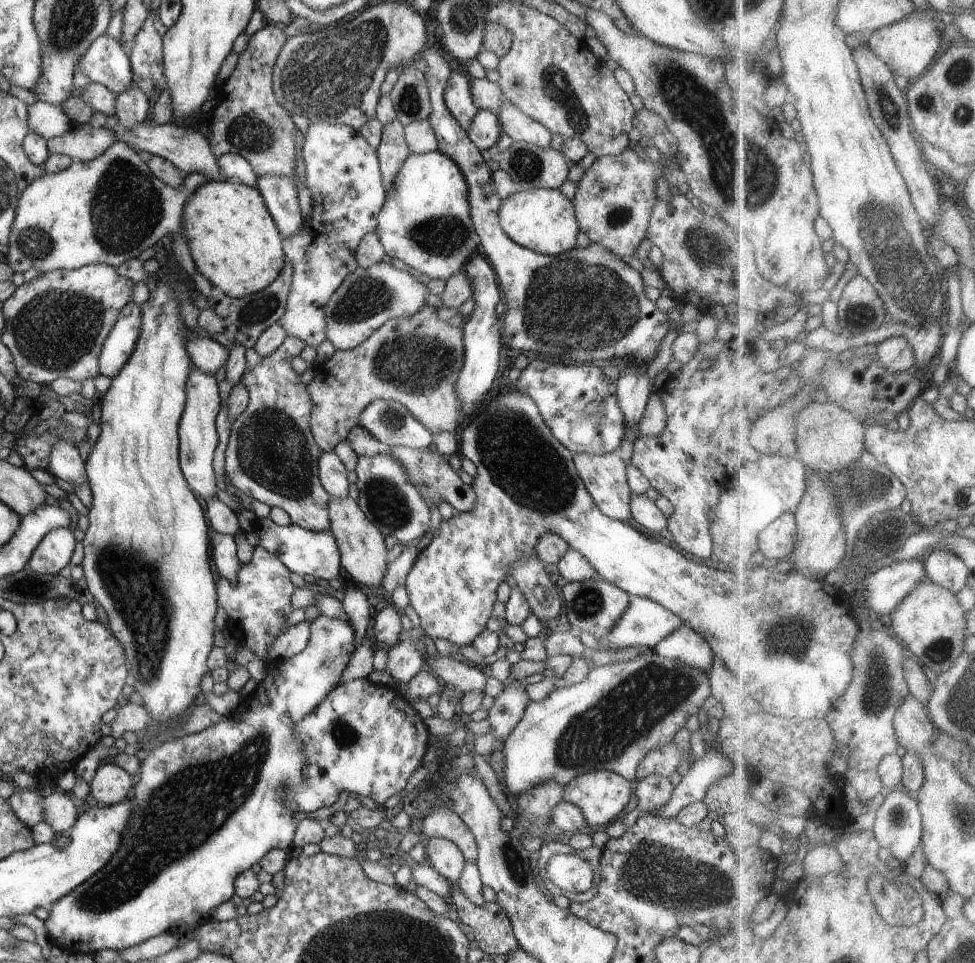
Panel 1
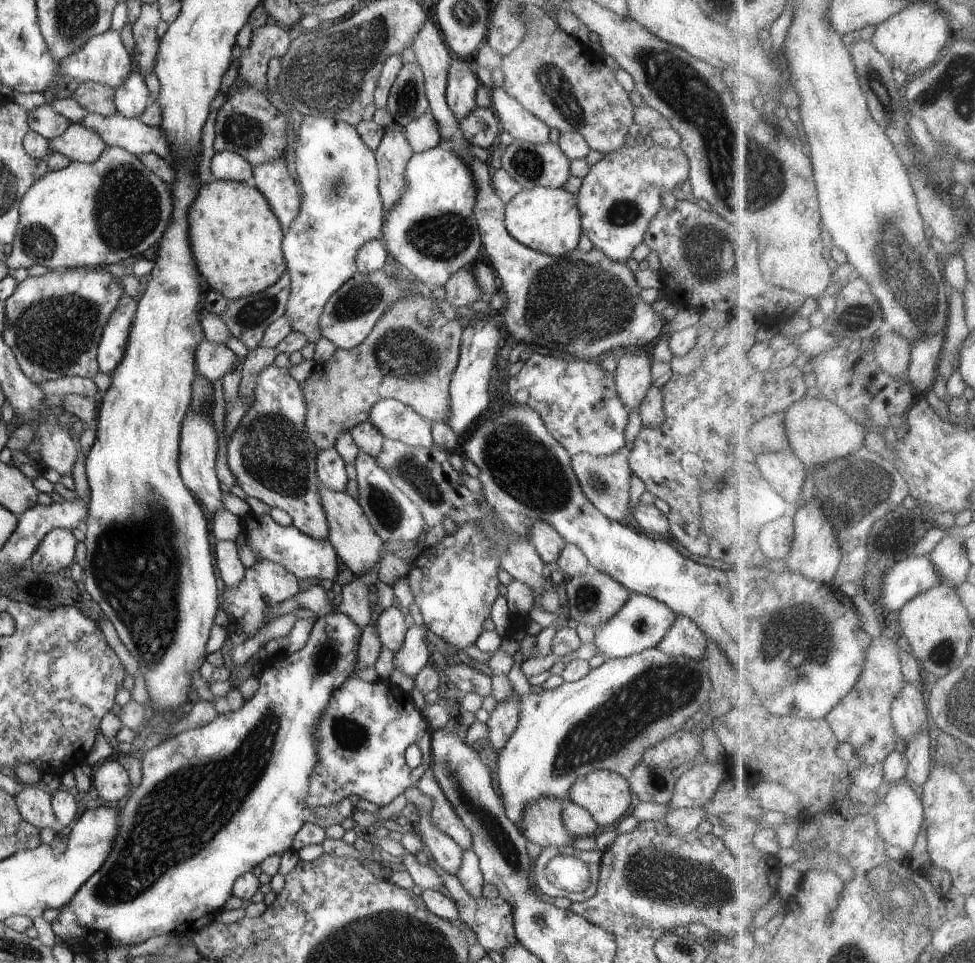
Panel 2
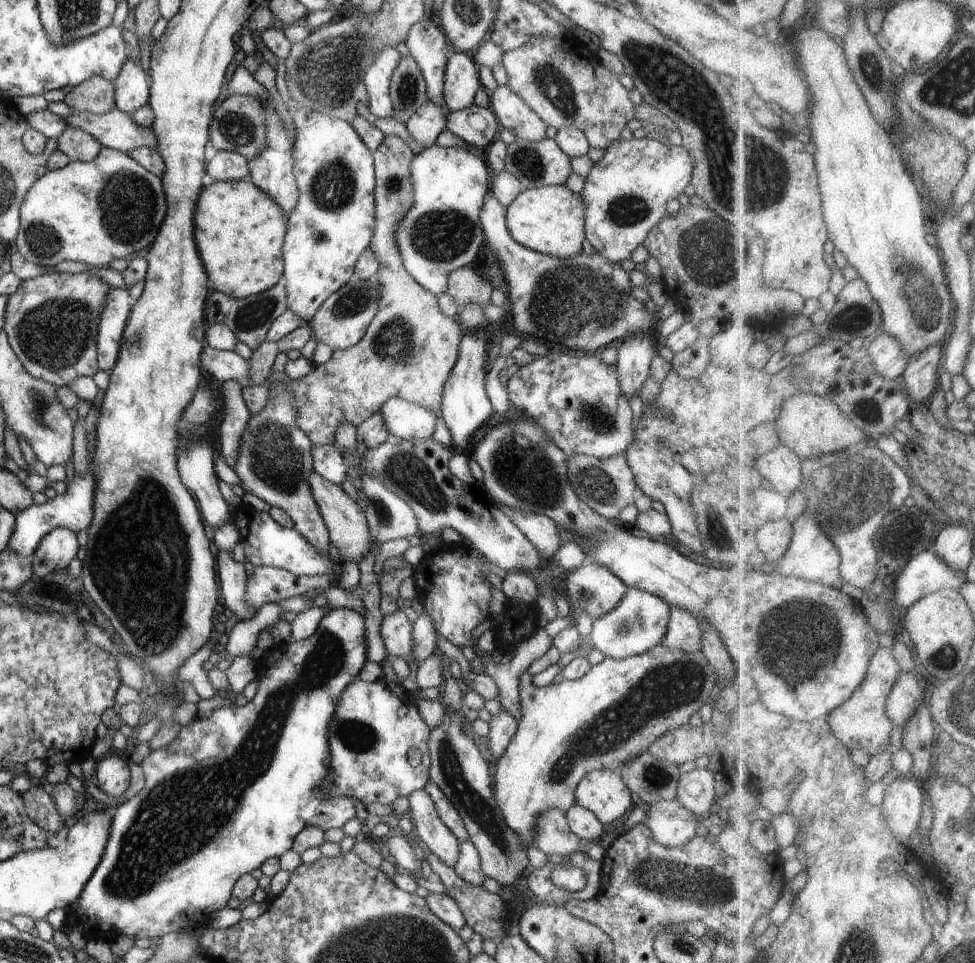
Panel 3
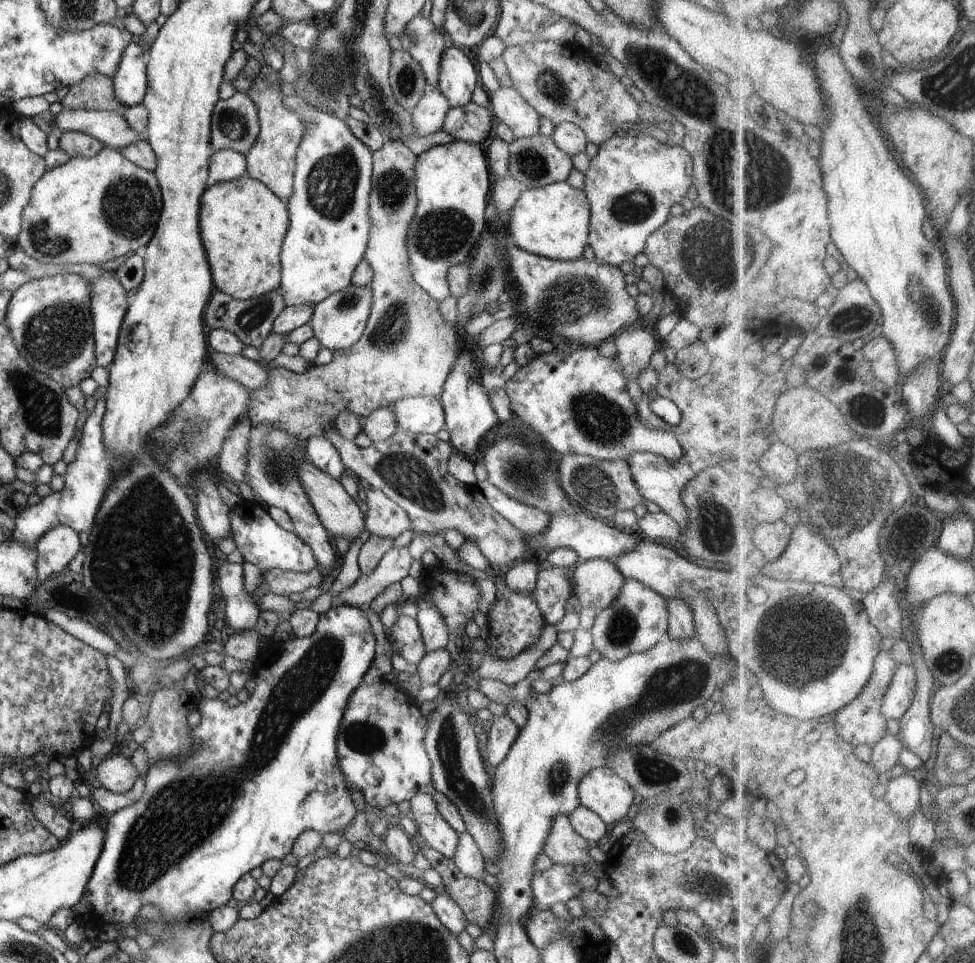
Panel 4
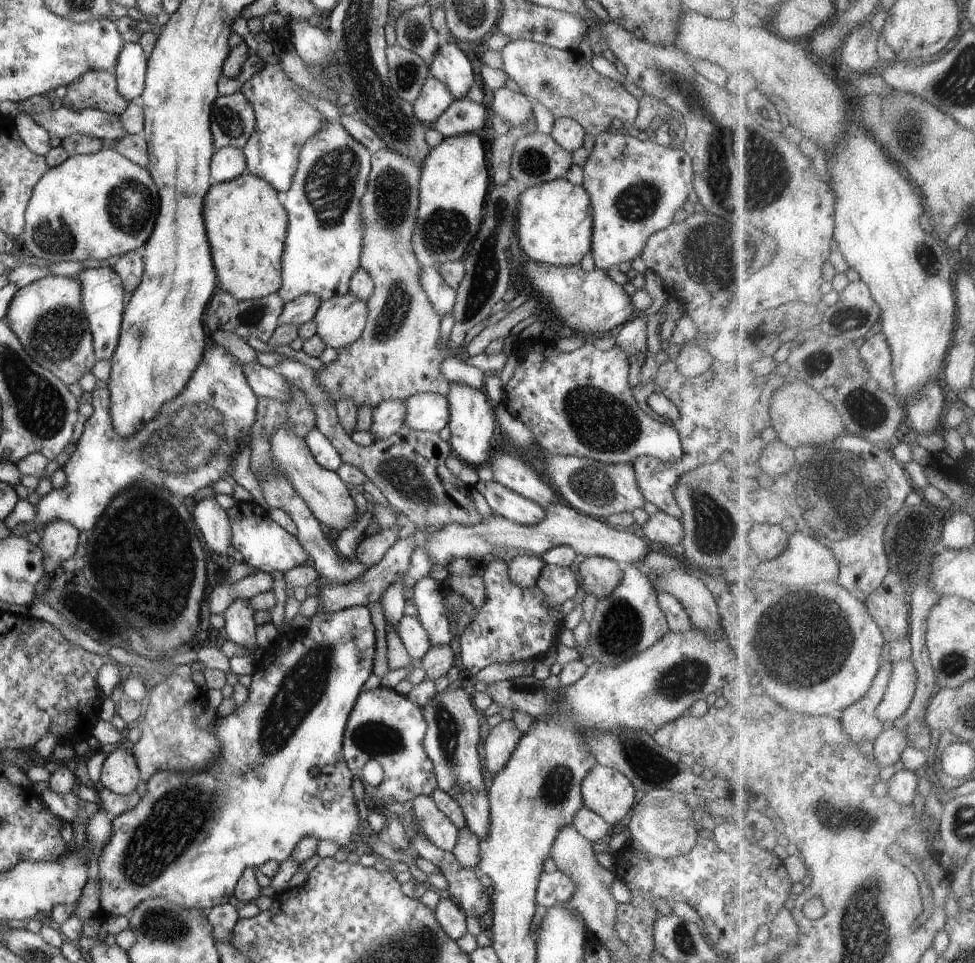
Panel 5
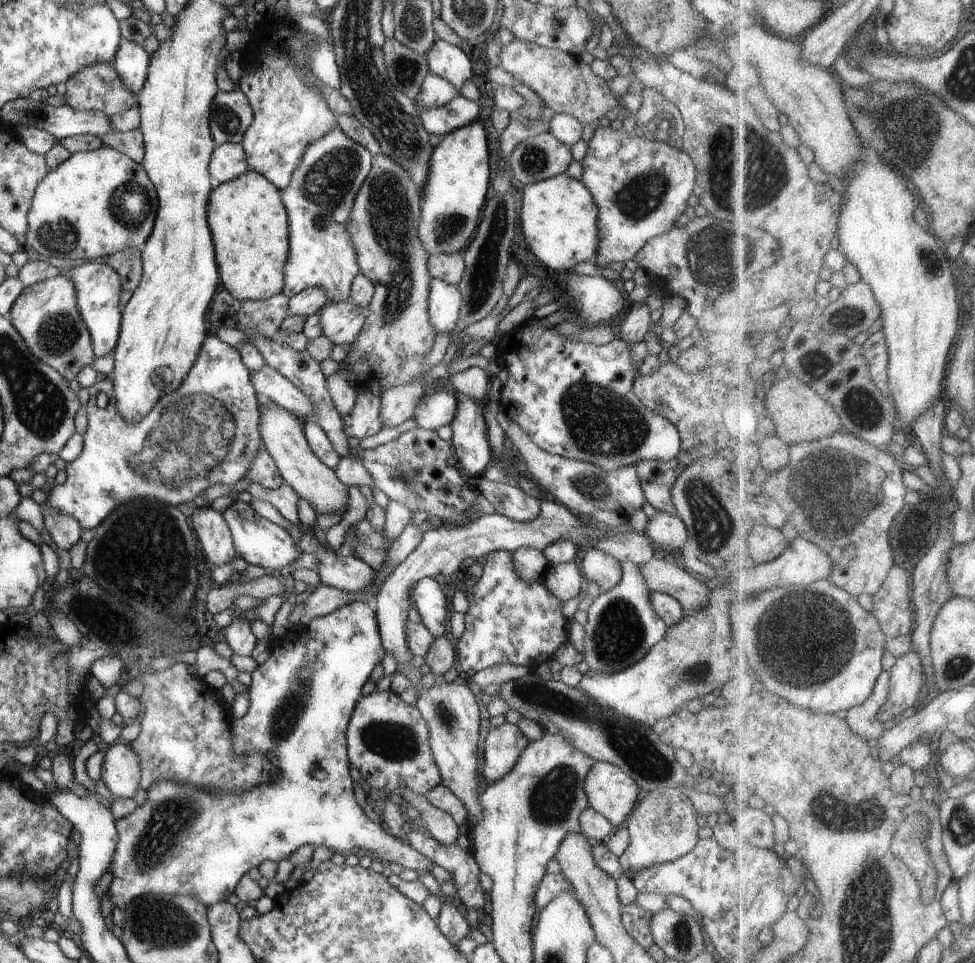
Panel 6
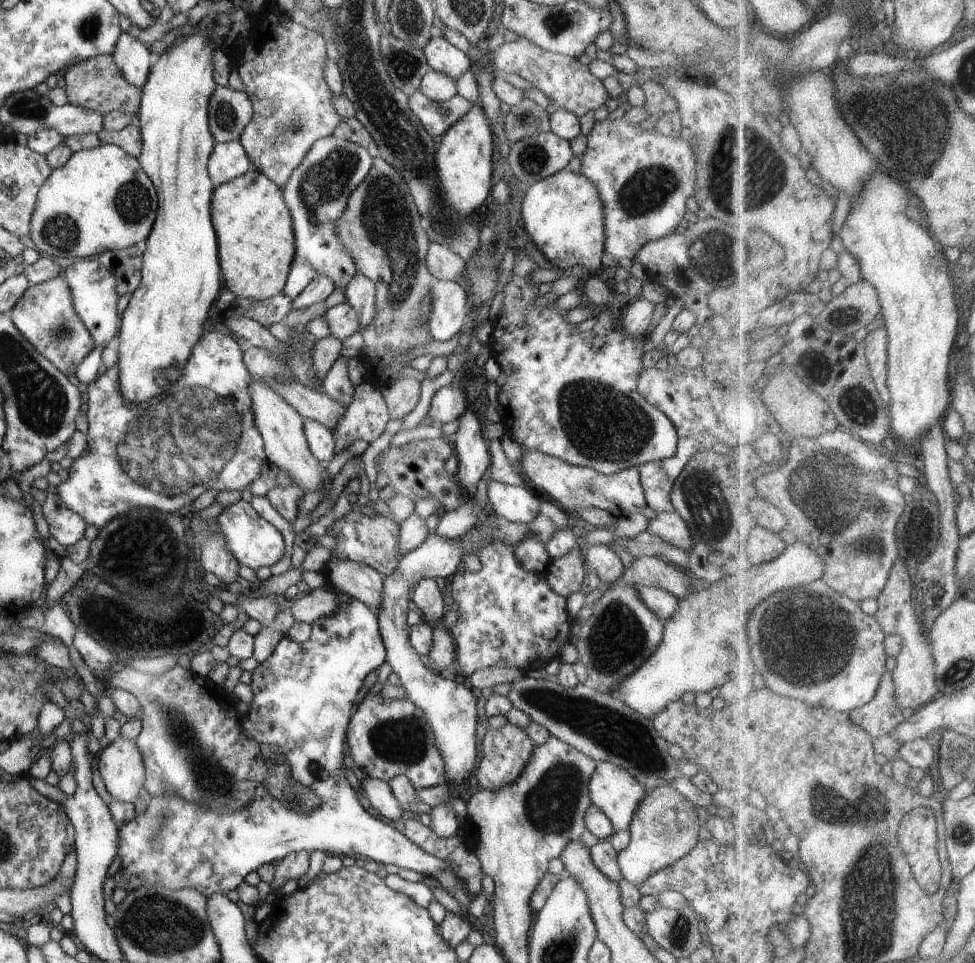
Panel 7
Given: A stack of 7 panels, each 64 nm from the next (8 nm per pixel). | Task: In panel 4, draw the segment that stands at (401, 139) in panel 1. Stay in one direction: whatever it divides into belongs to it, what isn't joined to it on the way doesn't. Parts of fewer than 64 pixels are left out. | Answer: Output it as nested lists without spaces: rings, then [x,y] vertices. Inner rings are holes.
[[[387,139],[384,146],[373,152],[372,192],[370,192],[370,236],[368,248],[364,251],[364,260],[372,266],[372,310],[366,328],[356,344],[350,348],[333,351],[330,363],[310,367],[298,374],[285,367],[272,368],[268,372],[268,384],[258,390],[248,390],[250,396],[250,412],[248,418],[251,426],[266,424],[268,432],[282,430],[286,434],[294,434],[300,440],[308,438],[326,438],[326,428],[335,426],[336,418],[342,410],[352,412],[358,420],[368,418],[379,408],[390,407],[398,400],[406,397],[428,396],[440,398],[444,382],[448,378],[457,360],[460,344],[459,330],[456,324],[447,323],[438,309],[438,302],[416,284],[412,278],[412,268],[408,260],[406,236],[410,222],[414,218],[418,197],[416,196],[416,166],[418,155],[400,140]]]

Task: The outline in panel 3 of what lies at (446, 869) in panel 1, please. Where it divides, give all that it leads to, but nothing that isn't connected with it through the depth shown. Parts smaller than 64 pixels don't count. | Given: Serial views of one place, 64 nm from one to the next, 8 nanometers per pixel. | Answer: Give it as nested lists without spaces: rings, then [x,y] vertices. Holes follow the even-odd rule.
[[[424,789],[414,790],[407,797],[409,801],[408,818],[413,823],[416,839],[422,840],[428,850],[438,856],[444,864],[454,868],[460,858],[460,846],[456,836],[444,826],[436,816],[434,801]]]

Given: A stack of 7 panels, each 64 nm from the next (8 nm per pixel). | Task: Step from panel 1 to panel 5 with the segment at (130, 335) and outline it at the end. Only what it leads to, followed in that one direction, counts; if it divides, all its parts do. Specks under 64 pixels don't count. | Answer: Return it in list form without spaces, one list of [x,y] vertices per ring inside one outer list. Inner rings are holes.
[[[111,267],[87,268],[75,278],[80,280],[82,286],[82,306],[84,314],[88,320],[91,335],[93,336],[93,346],[97,362],[110,360],[116,350],[122,317],[124,314],[124,294],[126,293],[122,286],[122,281],[116,271]]]

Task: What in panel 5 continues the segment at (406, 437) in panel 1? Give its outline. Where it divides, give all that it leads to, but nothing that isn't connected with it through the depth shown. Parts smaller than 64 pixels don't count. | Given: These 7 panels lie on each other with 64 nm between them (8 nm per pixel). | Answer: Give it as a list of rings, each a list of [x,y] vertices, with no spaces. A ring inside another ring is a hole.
[[[418,393],[404,399],[404,404],[408,410],[406,418],[404,418],[404,425],[412,430],[438,434],[442,428],[448,426],[450,404],[448,404],[446,396]]]

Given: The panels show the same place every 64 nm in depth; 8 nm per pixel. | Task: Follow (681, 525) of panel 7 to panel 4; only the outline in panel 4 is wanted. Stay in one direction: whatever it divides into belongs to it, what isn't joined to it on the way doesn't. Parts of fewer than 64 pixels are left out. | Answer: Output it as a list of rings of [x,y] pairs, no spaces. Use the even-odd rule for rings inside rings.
[[[664,511],[647,512],[644,518],[637,520],[638,525],[642,530],[642,534],[656,543],[668,543],[669,540],[674,540],[678,544],[682,541],[682,528],[678,526],[678,522],[674,522]]]

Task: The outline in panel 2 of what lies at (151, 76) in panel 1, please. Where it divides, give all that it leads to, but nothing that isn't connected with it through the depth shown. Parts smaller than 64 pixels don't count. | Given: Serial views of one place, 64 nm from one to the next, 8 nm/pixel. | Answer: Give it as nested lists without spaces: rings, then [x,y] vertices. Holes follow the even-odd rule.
[[[157,2],[146,4],[142,6],[142,12],[138,16],[138,20],[132,26],[132,33],[135,41],[134,62],[138,65],[134,67],[134,72],[146,76],[148,72],[154,72],[154,62],[156,62],[156,54],[158,54],[159,38],[156,34],[156,27],[160,24],[161,12]]]

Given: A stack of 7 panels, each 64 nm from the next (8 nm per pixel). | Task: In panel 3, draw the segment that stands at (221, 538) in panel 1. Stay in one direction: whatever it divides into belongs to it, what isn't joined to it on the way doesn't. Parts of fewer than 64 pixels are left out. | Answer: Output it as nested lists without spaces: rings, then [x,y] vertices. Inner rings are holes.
[[[218,548],[218,586],[219,594],[224,598],[226,612],[236,614],[236,618],[252,619],[257,612],[252,612],[244,600],[247,572],[244,564],[233,558],[232,551]]]

